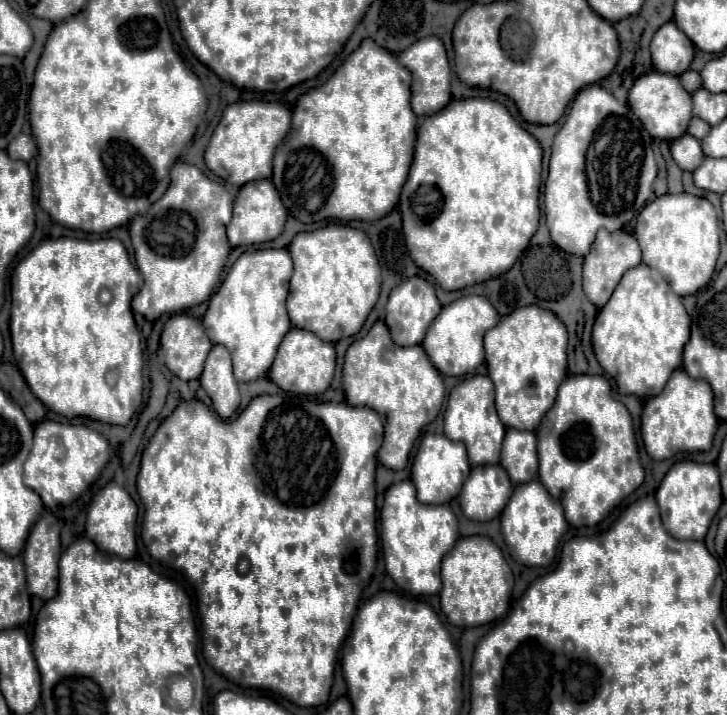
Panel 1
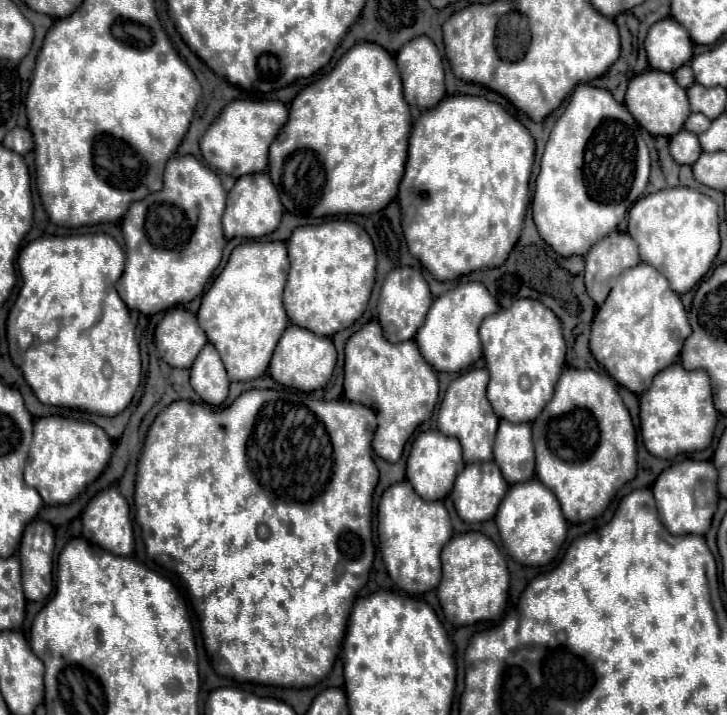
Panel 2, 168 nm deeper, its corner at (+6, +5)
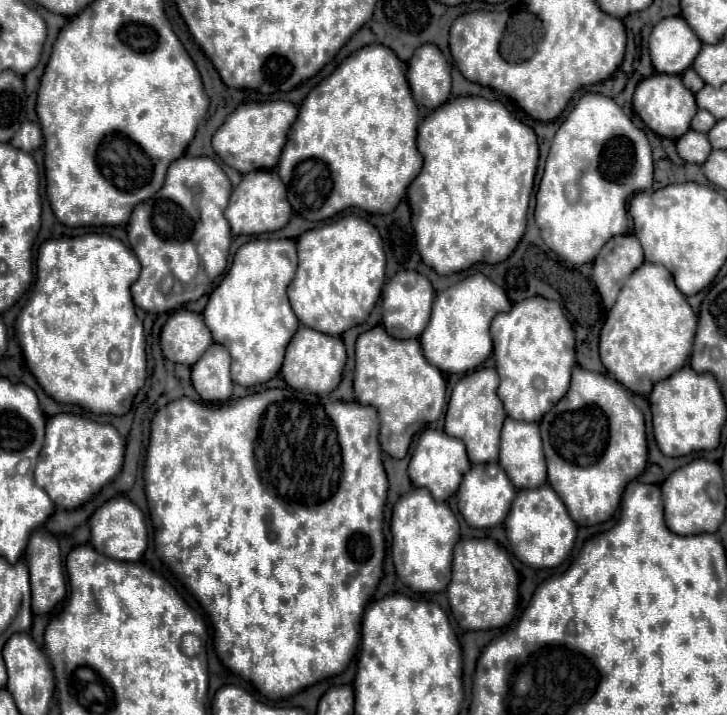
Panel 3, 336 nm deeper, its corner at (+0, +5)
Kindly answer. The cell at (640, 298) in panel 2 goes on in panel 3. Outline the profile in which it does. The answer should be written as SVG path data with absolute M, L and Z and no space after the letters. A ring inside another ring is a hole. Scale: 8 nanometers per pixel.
M643 263L633 275L625 281L625 287L621 289L617 303L607 315L607 321L601 329L601 339L599 339L599 353L605 369L609 371L611 377L617 379L625 389L637 393L637 395L649 395L655 383L661 379L667 379L673 375L677 369L681 369L689 355L691 355L691 345L697 329L697 315L687 303L687 297L675 287L673 275L655 263Z

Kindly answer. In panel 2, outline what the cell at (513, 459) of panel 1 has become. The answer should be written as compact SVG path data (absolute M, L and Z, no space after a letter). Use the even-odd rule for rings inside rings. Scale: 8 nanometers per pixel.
M501 421L493 445L495 463L503 471L507 483L521 483L535 473L535 451L529 423Z

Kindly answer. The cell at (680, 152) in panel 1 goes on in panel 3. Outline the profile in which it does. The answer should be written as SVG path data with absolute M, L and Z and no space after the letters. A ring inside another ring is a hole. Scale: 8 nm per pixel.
M689 129L681 139L677 139L677 153L687 163L703 165L711 153L711 143L705 133Z

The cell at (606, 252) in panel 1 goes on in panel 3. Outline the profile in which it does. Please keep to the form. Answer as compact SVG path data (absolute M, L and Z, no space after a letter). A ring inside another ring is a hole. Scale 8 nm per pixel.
M635 235L613 237L593 263L593 281L605 309L611 309L625 279L643 265L643 249Z

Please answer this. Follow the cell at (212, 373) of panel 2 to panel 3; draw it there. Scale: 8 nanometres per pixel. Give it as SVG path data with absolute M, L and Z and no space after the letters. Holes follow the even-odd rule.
M213 343L193 365L191 381L203 401L227 401L231 397L231 357L225 347Z

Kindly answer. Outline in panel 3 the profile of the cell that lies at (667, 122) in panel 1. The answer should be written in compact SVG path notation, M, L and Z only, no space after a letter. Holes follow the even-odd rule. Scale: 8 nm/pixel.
M659 73L645 77L637 85L633 95L633 109L651 131L667 139L679 139L685 131L689 131L691 119L697 113L695 95L683 85L682 79L677 75L659 75Z

